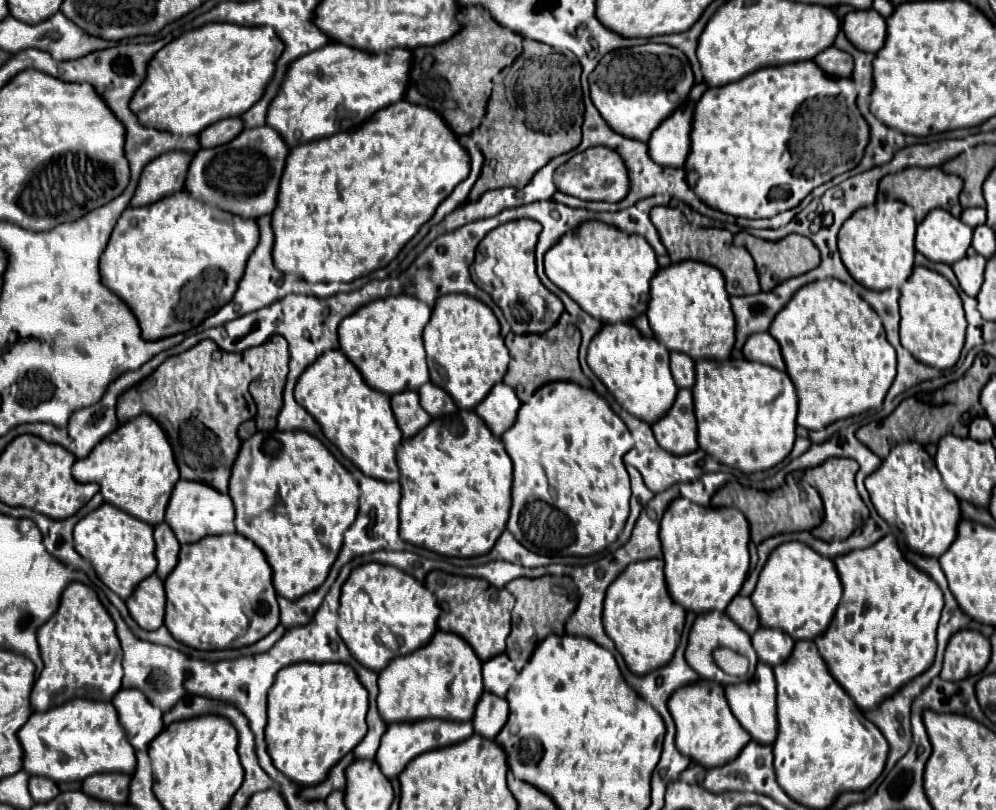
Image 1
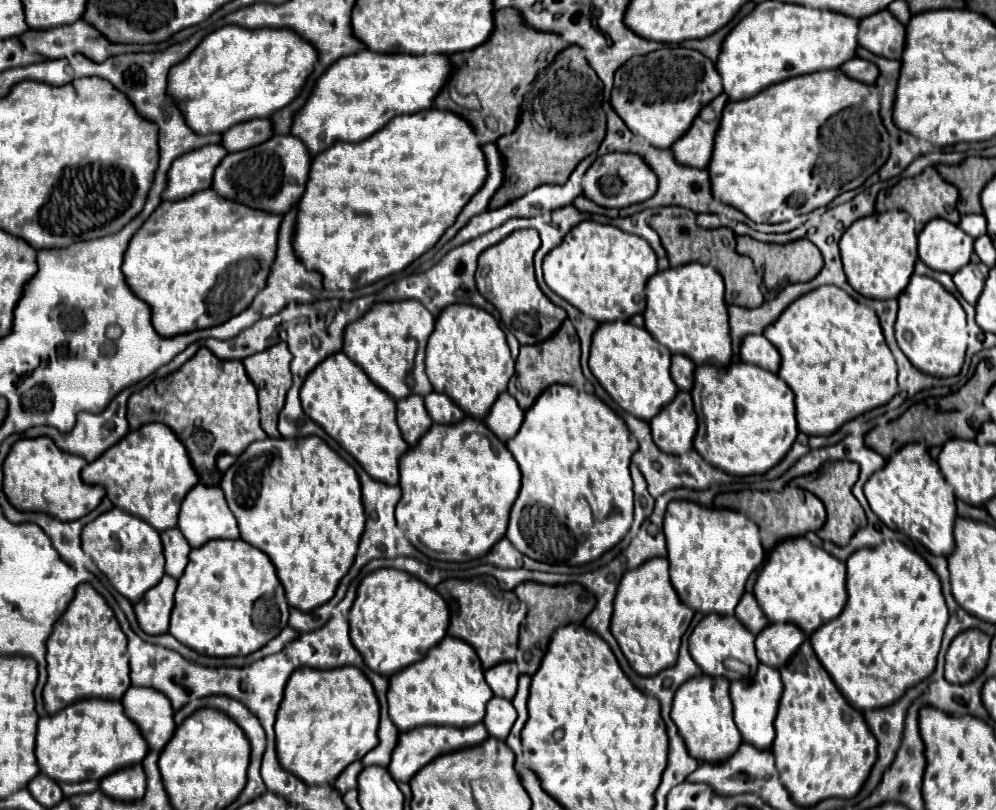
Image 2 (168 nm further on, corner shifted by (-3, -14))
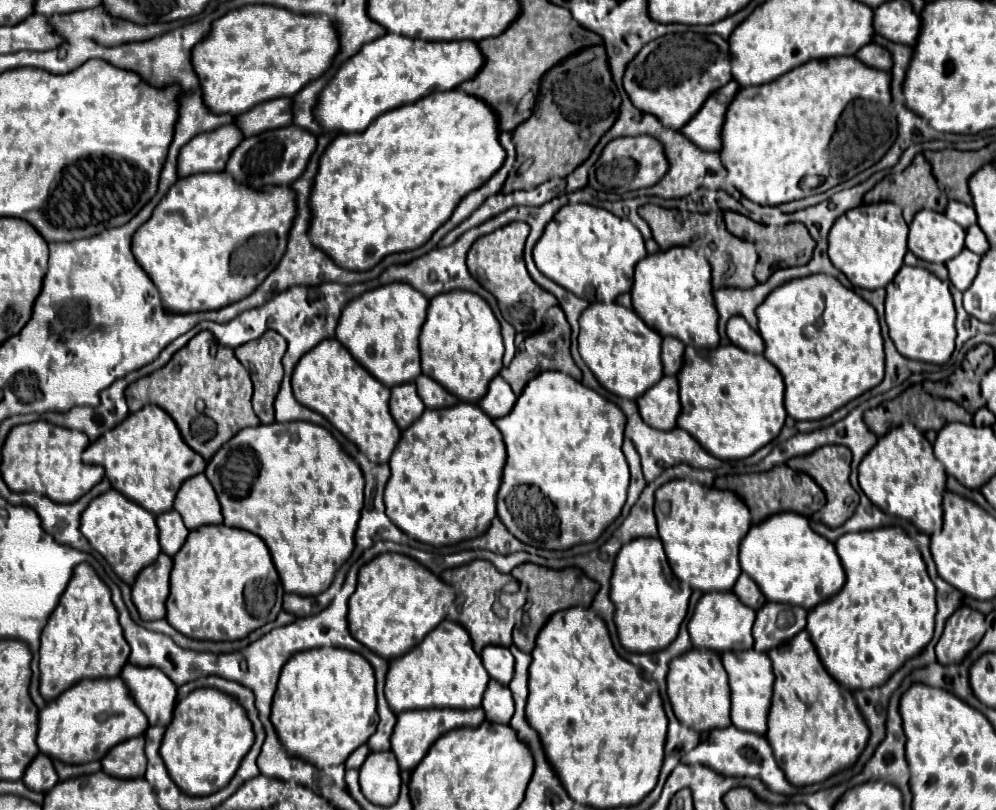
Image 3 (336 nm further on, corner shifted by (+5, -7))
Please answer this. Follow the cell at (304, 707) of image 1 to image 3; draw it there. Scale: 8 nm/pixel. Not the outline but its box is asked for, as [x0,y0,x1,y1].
[272,648,376,768]

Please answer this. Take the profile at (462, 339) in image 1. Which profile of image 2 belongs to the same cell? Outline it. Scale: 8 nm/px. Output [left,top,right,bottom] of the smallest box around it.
[426,303,514,419]

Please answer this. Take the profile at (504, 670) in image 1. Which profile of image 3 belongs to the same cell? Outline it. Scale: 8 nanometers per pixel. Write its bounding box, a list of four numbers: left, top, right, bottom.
[482,646,514,686]

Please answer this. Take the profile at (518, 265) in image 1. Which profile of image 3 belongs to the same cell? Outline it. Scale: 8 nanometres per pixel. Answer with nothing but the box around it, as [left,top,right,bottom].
[468,222,558,332]

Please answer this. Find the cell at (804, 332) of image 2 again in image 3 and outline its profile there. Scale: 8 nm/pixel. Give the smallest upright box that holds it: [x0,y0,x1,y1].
[756,274,884,422]

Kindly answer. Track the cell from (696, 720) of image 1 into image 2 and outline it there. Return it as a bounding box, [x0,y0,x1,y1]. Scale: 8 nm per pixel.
[672,675,742,761]

